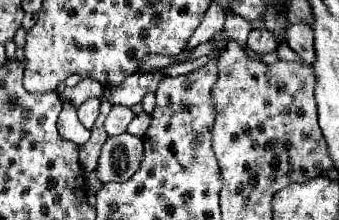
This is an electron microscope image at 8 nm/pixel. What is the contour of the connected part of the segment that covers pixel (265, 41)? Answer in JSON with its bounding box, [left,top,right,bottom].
[246,30,278,56]

